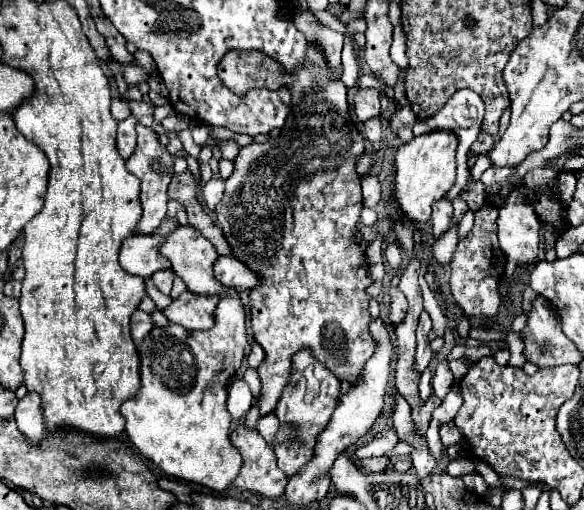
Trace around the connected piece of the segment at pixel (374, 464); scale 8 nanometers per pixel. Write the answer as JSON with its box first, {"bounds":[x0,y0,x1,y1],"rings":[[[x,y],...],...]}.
{"bounds":[361,455,391,473],"rings":[[[381,455],[381,457],[373,457],[373,459],[363,459],[361,461],[361,469],[365,473],[383,473],[383,471],[387,471],[389,463],[391,463],[391,459]]]}

